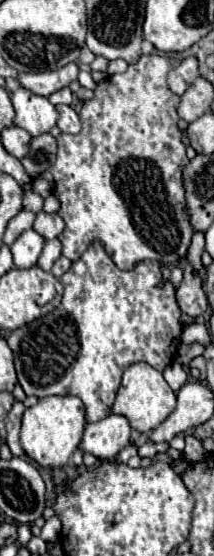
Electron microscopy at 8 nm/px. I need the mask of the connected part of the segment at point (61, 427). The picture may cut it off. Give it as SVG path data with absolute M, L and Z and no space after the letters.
M51 395L23 413L21 447L45 469L61 469L77 449L85 429L83 401L77 395Z

